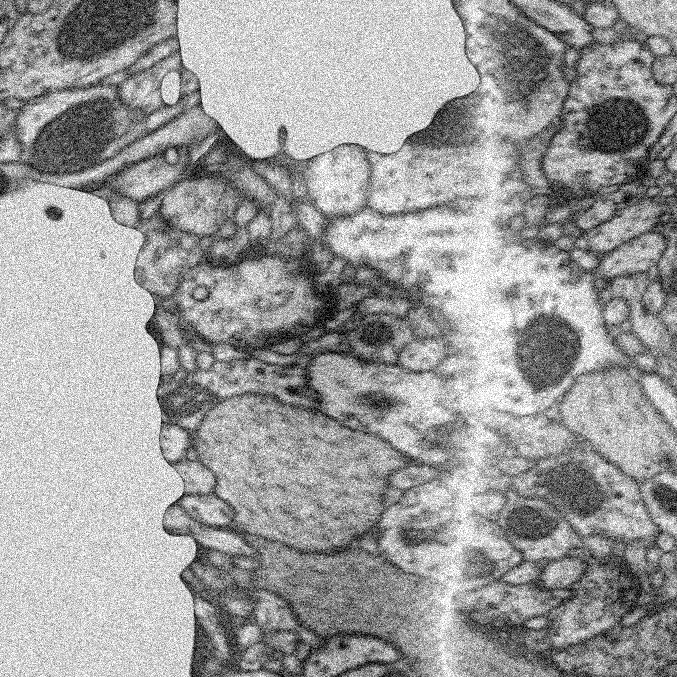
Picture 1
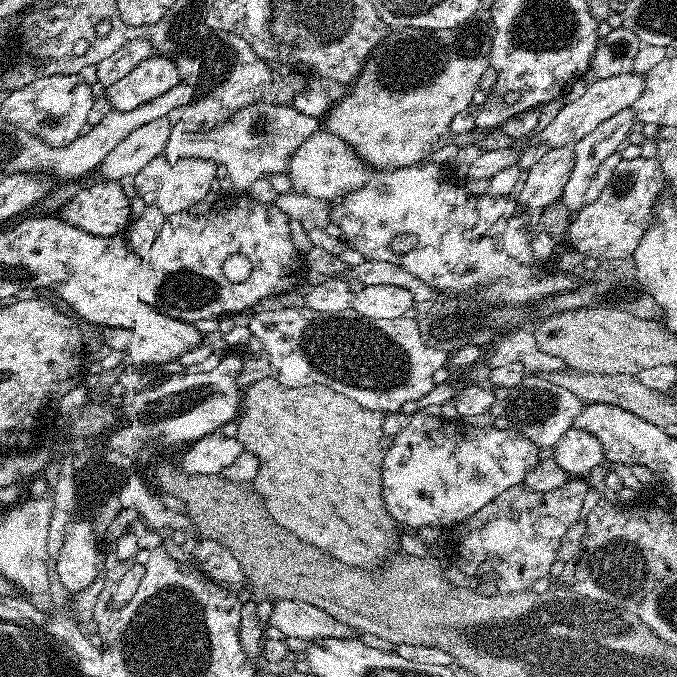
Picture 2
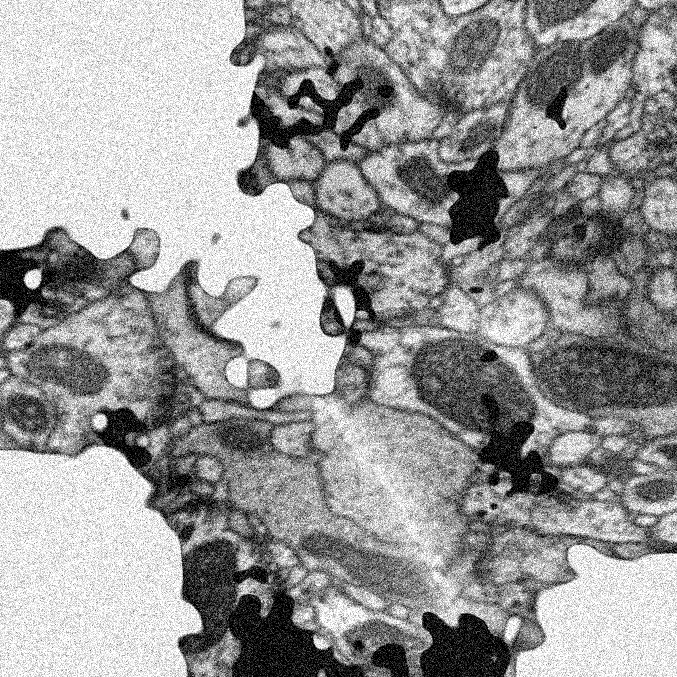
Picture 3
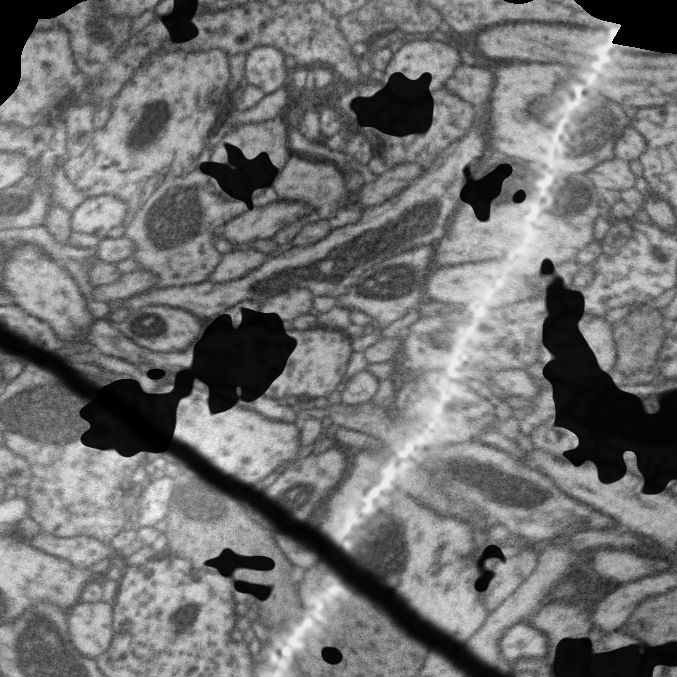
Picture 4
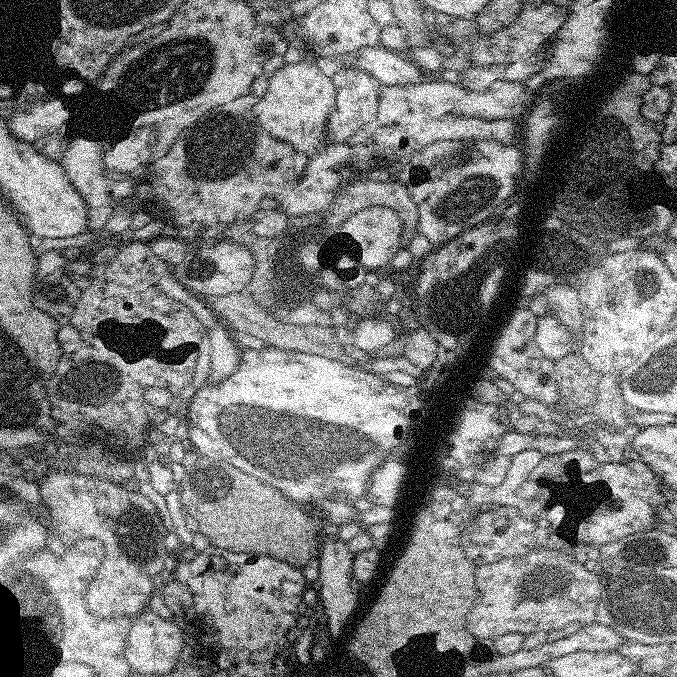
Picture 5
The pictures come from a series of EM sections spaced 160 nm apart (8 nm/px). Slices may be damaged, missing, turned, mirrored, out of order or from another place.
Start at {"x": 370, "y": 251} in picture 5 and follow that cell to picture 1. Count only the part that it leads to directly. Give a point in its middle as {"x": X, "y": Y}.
{"x": 199, "y": 208}

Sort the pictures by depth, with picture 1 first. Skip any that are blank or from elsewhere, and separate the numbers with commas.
1, 2, 3, 4, 5

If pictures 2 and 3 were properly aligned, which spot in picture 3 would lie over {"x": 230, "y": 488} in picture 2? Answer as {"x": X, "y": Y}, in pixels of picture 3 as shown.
{"x": 285, "y": 464}

